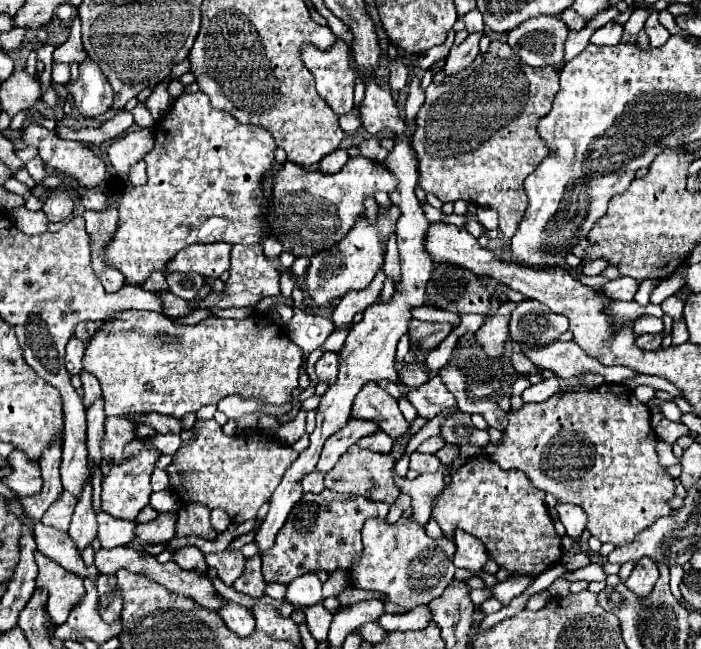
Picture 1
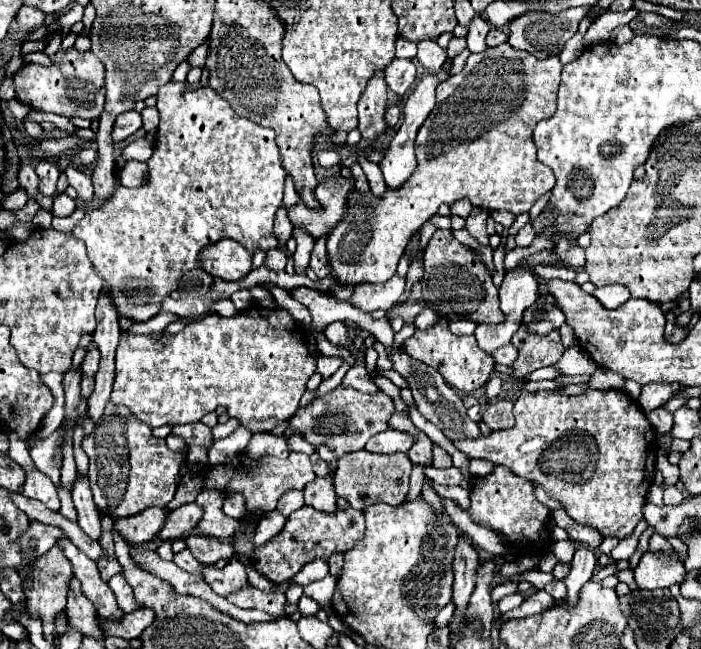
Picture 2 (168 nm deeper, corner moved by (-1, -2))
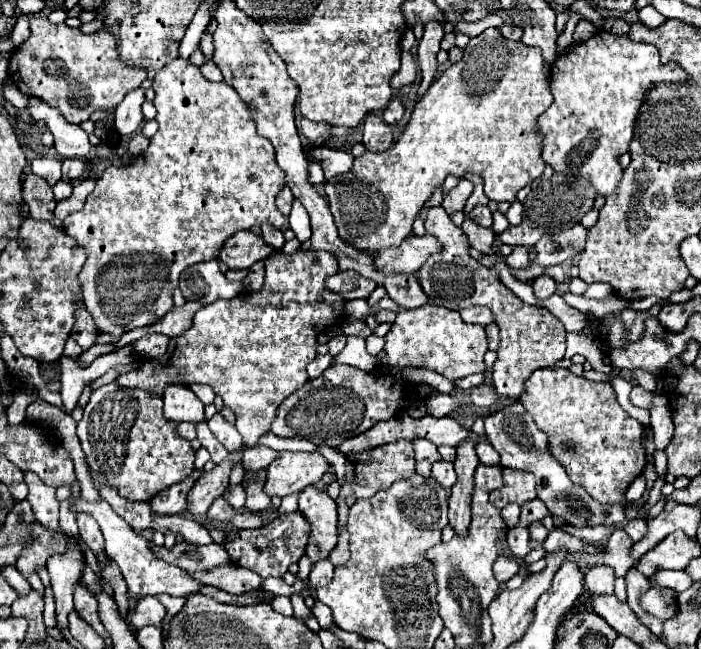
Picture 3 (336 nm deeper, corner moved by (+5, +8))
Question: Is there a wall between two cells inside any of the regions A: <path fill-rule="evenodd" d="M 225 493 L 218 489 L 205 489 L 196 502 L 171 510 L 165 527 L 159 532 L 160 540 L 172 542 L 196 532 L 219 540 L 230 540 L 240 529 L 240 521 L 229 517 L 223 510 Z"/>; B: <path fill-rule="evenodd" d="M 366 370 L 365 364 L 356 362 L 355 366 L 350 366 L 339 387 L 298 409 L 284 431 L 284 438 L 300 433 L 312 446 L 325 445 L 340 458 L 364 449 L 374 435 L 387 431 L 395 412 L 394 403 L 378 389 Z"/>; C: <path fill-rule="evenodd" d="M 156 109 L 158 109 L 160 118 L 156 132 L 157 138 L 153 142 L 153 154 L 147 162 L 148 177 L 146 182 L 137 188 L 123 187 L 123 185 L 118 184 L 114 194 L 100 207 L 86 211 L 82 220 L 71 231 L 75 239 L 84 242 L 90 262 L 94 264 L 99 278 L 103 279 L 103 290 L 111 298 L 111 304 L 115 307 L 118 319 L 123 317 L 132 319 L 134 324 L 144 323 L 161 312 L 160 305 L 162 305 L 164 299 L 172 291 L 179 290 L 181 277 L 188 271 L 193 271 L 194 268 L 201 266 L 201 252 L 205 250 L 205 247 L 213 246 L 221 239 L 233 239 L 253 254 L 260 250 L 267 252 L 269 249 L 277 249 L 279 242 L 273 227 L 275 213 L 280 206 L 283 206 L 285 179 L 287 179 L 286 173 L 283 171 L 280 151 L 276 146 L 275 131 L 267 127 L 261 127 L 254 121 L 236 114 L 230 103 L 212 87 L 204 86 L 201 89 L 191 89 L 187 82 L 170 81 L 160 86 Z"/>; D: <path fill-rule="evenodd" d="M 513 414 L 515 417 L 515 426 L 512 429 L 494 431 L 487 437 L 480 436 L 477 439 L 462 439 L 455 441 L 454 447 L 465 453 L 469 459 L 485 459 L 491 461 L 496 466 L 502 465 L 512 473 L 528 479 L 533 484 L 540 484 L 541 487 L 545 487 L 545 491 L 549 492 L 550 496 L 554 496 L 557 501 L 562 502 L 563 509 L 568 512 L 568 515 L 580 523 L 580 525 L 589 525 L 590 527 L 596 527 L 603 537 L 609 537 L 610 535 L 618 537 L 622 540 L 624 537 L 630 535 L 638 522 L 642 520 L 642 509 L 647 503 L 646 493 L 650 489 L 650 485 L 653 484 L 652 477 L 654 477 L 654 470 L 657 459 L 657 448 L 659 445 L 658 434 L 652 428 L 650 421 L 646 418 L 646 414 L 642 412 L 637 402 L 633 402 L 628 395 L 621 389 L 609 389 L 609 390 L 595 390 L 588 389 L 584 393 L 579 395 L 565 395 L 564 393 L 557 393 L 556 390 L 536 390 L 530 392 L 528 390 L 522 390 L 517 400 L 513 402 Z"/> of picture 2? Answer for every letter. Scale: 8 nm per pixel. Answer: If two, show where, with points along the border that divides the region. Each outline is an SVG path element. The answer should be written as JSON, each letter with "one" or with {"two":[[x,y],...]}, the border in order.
{"A":{"two":[[196,502],[203,512],[194,529],[195,531]]},"B":{"two":[[342,384],[350,385],[363,391],[379,390]]},"C":"one","D":"one"}

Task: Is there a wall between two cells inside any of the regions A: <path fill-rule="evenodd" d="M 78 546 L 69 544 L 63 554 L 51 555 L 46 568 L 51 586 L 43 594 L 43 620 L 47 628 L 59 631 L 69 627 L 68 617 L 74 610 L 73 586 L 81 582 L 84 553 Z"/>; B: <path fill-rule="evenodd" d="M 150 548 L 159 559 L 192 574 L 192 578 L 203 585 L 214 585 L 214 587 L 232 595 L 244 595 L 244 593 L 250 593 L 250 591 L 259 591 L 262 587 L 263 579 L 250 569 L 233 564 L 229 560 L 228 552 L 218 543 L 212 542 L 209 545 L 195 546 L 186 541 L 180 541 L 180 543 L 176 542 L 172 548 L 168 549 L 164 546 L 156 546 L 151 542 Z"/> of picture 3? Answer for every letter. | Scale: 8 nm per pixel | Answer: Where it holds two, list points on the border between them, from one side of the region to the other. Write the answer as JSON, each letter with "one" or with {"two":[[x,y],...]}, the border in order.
{"A":{"two":[[51,586],[55,602],[54,612],[57,628]]},"B":{"two":[[229,562],[210,569],[192,574]]}}

